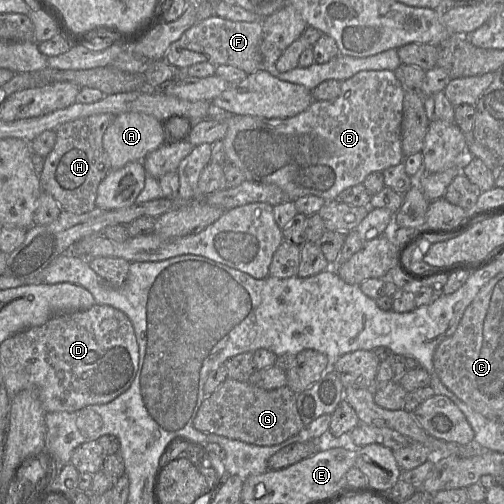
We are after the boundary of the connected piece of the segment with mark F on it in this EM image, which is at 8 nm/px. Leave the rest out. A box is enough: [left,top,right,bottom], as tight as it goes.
[164,15,263,75]

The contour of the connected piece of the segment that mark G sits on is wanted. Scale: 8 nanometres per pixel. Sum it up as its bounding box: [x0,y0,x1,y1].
[193,378,305,446]

